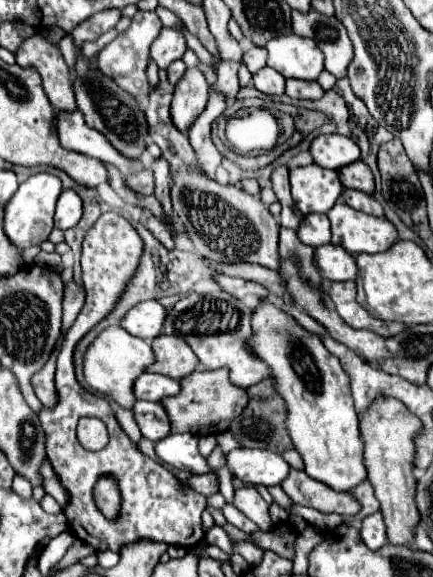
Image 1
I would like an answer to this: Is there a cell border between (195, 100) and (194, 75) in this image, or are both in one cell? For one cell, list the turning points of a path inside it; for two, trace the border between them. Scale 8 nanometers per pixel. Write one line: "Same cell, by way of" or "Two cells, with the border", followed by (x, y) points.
Same cell, by way of (194, 88)

